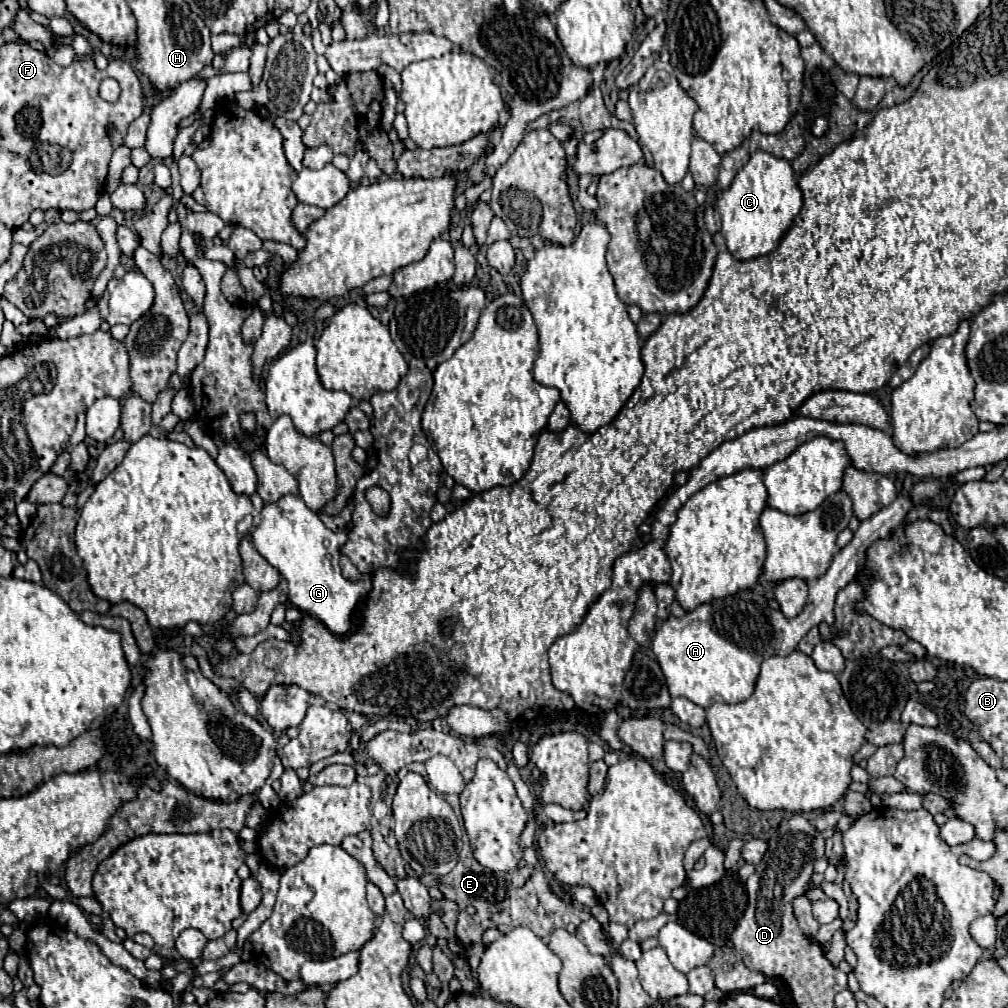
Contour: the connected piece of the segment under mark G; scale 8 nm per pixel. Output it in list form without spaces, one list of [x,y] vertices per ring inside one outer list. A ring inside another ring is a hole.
[[[291,494],[273,504],[265,504],[261,510],[261,524],[253,532],[257,552],[289,582],[291,606],[325,624],[335,636],[349,634],[351,614],[357,602],[371,590],[371,576],[363,576],[357,582],[349,582],[341,576],[339,548],[345,540],[347,534],[344,531],[335,534],[325,528],[319,516],[309,510],[299,496]]]

